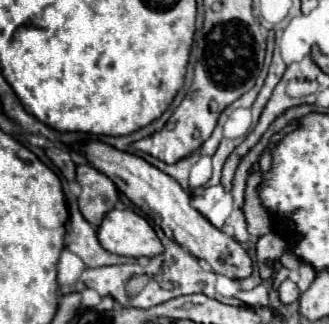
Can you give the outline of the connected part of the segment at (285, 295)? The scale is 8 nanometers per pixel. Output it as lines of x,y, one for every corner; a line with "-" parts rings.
286,279
286,281
282,281
282,285
278,287
278,295
280,295
280,301
282,301
284,305
290,305
290,303
298,301
300,291
298,291
298,287
296,287
294,281

